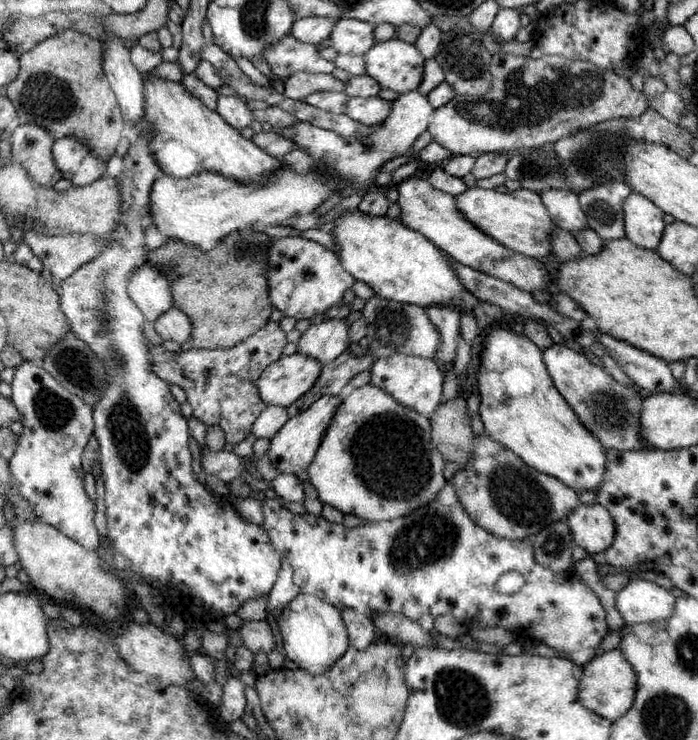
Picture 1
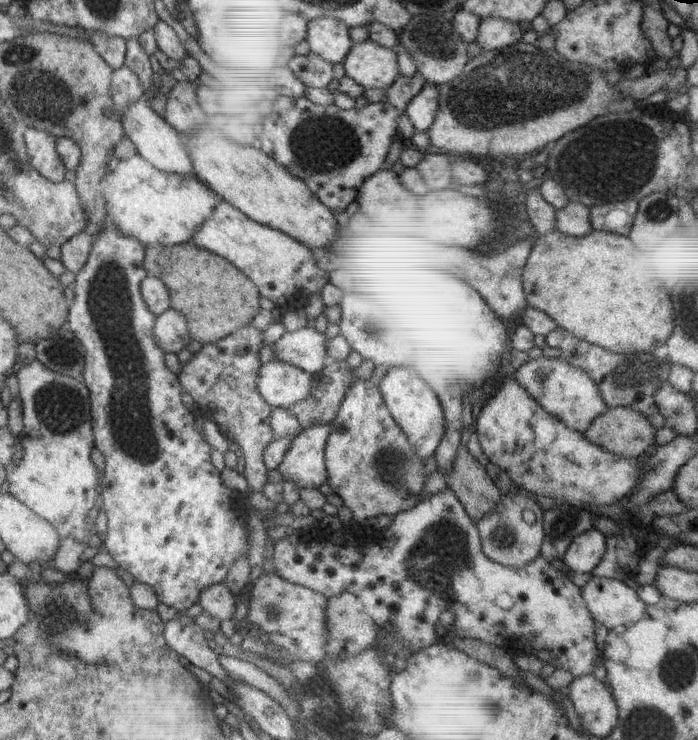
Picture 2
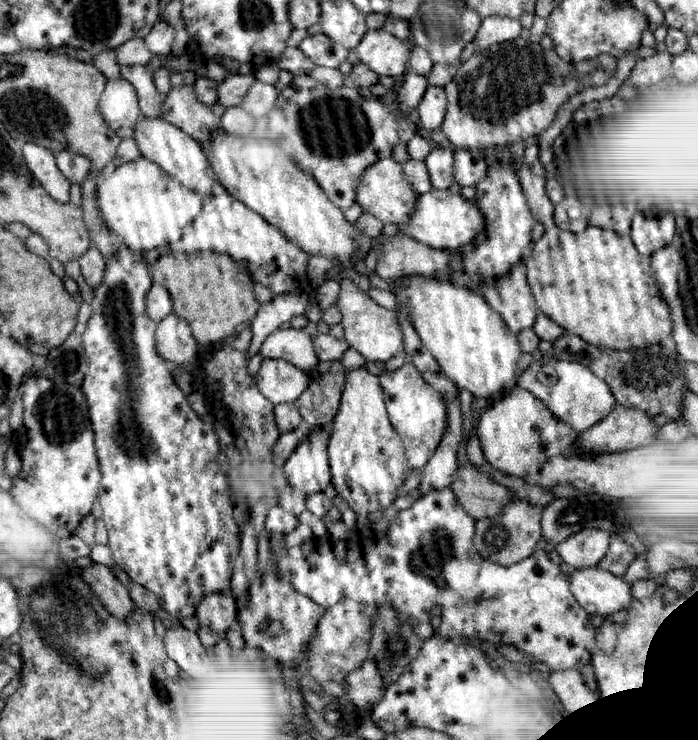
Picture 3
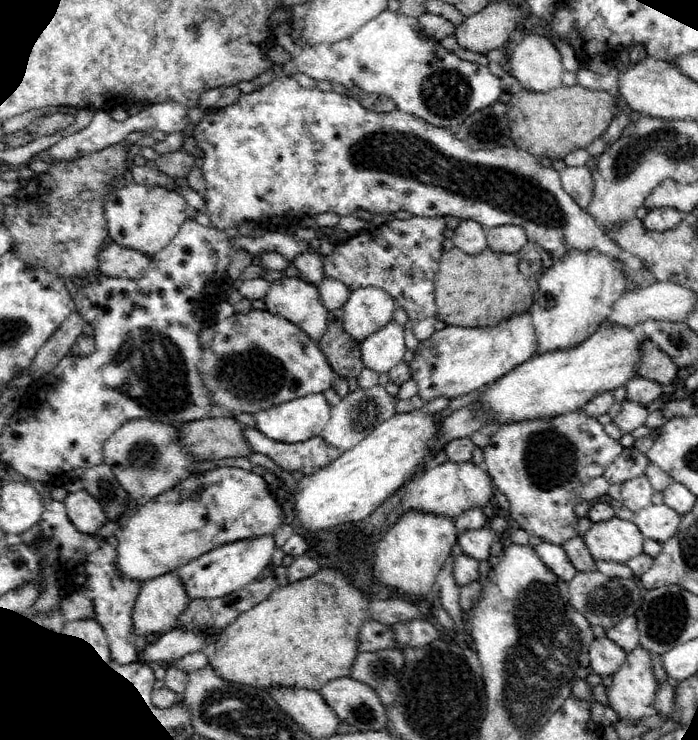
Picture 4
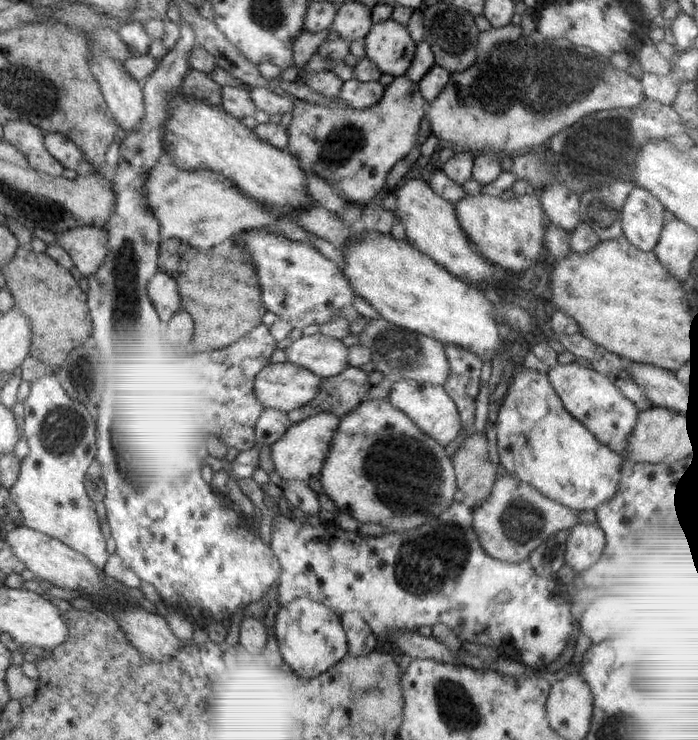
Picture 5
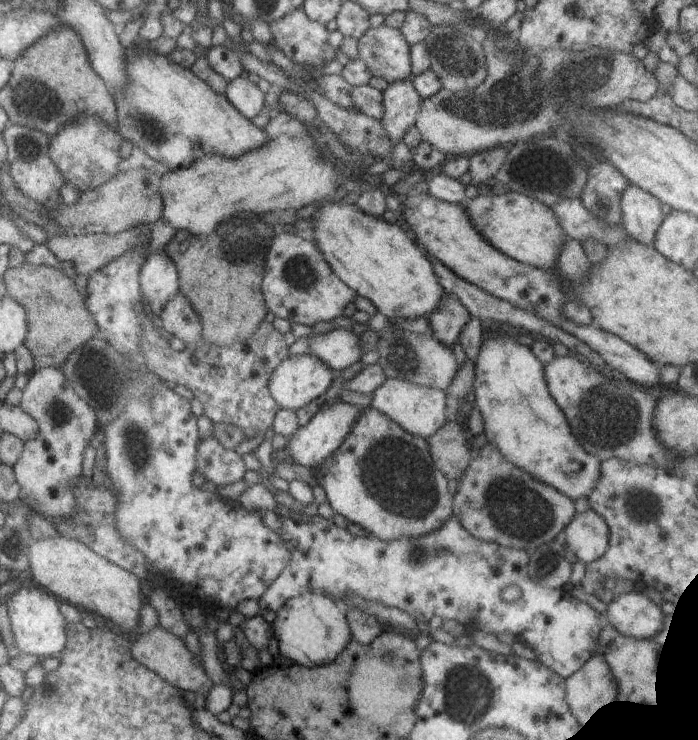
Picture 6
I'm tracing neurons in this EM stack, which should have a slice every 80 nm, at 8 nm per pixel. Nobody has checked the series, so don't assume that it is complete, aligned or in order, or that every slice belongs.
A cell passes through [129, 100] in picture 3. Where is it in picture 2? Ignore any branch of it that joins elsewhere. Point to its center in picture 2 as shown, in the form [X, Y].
[126, 86]

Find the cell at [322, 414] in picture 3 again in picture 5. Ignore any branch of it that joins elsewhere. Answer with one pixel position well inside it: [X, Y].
[345, 391]

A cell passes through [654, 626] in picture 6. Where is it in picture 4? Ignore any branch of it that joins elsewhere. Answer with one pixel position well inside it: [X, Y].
[19, 507]

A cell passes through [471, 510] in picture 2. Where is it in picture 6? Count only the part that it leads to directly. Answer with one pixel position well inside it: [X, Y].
[450, 454]

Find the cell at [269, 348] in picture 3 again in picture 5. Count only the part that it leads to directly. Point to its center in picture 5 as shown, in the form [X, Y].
[324, 354]

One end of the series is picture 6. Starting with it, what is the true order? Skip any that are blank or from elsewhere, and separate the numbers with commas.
6, 1, 5, 4, 2, 3

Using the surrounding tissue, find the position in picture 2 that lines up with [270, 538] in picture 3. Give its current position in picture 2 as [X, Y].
[265, 529]

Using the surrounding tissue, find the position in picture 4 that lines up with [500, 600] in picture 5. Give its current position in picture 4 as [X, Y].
[79, 419]

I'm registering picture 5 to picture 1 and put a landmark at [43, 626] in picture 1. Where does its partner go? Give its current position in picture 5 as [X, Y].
[67, 622]

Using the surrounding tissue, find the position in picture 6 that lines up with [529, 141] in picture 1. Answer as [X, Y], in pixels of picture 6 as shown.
[525, 135]

